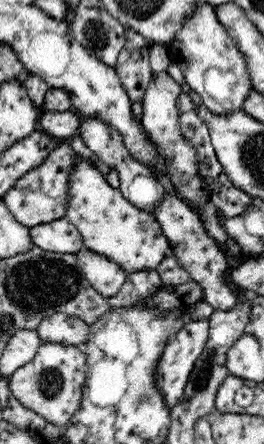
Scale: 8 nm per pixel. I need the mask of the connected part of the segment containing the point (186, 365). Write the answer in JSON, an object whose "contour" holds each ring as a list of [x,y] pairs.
{"contour":[[[208,320],[186,322],[174,337],[172,342],[164,346],[158,362],[156,362],[156,376],[154,376],[154,390],[158,389],[166,407],[170,410],[184,394],[184,384],[188,380],[194,367],[196,358],[204,350],[204,342],[208,340]]]}

